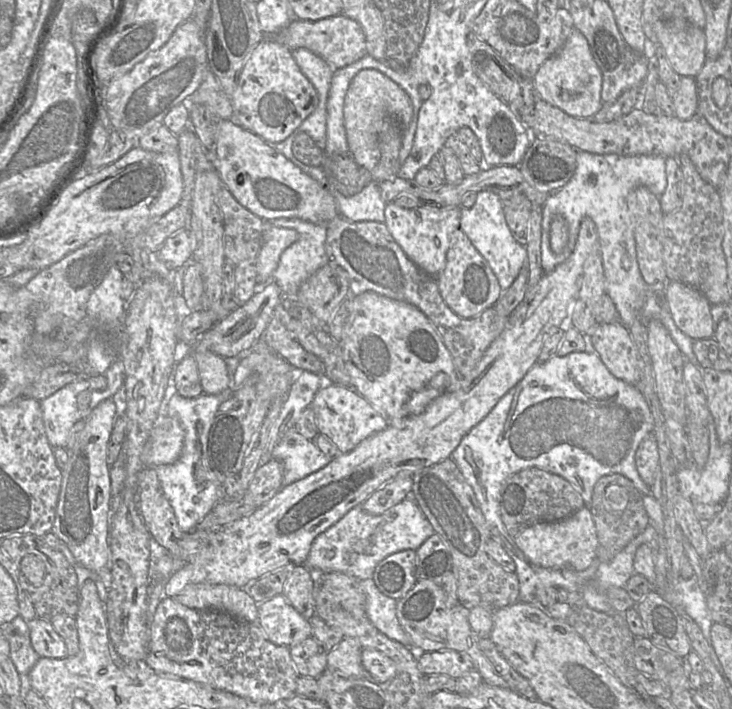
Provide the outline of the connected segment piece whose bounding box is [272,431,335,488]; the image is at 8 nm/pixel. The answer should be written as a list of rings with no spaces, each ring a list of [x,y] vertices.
[[[288,431],[273,449],[272,458],[283,465],[283,488],[324,468],[335,457],[325,455],[313,440]]]

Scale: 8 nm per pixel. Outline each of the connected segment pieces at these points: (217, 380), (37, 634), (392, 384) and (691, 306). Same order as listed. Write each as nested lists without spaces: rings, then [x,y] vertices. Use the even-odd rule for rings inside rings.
[[[193,351],[199,370],[203,394],[220,394],[230,387],[226,359],[210,351]]]
[[[36,618],[28,625],[31,645],[40,657],[62,659],[68,655],[64,640],[49,620]]]
[[[374,292],[348,298],[348,316],[339,344],[354,390],[390,422],[421,414],[436,398],[455,389],[462,376],[422,311]]]
[[[669,281],[664,300],[683,333],[696,340],[714,337],[713,305],[700,291],[682,282]]]

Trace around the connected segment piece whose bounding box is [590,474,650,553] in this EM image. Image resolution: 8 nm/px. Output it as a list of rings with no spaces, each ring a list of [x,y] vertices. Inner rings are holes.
[[[610,476],[601,479],[594,487],[592,503],[590,508],[595,523],[597,538],[600,549],[606,552],[615,552],[624,549],[633,539],[640,535],[649,525],[650,520],[643,503],[643,494],[641,494],[633,483],[625,476]],[[610,484],[616,484],[623,487],[628,495],[628,501],[623,510],[605,511],[603,508],[603,498],[605,489]]]

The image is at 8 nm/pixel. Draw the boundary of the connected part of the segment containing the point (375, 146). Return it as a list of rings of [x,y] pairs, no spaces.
[[[360,70],[352,79],[344,99],[343,119],[351,157],[360,167],[371,171],[381,158],[381,125],[400,124],[404,130],[408,127],[411,118],[411,100],[397,83],[380,71]]]

